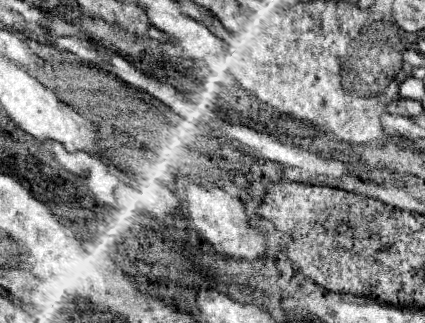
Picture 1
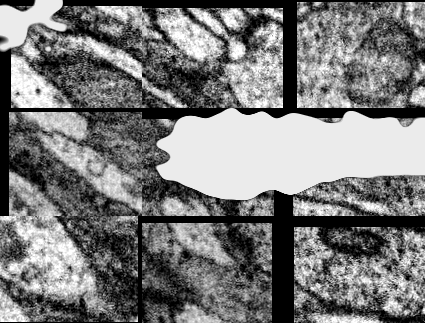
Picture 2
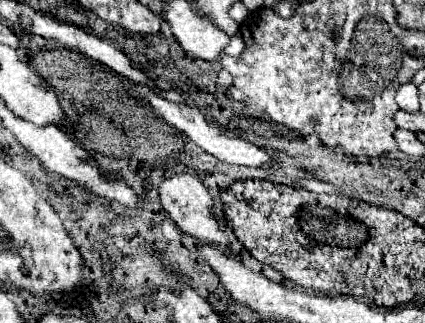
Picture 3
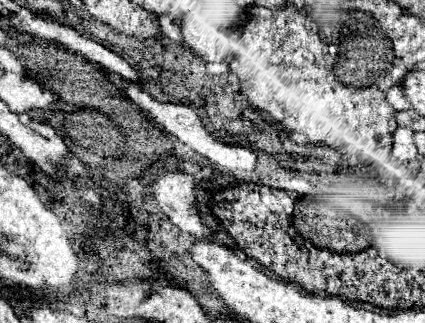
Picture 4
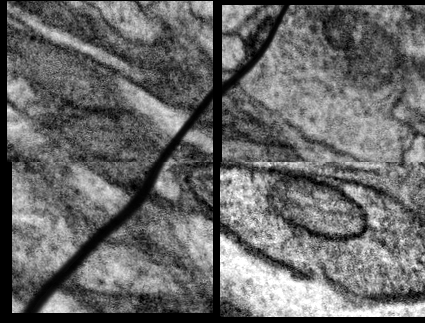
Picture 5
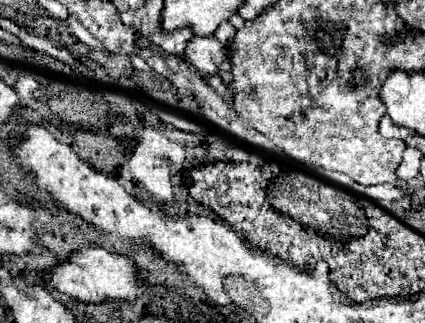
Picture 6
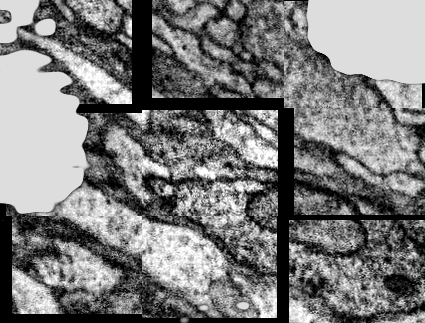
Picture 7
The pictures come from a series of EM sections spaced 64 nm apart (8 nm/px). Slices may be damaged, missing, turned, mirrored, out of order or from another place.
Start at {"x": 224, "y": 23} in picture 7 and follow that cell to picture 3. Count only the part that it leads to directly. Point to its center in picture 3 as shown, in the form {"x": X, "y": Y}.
{"x": 204, "y": 41}

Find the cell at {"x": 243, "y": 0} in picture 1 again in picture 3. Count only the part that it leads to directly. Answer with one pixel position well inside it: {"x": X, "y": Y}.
{"x": 254, "y": 3}

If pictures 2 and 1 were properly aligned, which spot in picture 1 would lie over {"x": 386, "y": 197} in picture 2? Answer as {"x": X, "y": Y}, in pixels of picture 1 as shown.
{"x": 381, "y": 181}

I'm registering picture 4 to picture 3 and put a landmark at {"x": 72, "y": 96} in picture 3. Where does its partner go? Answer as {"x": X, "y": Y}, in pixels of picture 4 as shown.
{"x": 78, "y": 100}

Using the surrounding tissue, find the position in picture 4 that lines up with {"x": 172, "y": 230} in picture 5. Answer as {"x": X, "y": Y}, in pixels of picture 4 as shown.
{"x": 179, "y": 255}

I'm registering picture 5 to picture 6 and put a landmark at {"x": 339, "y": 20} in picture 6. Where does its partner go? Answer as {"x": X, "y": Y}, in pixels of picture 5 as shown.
{"x": 347, "y": 11}

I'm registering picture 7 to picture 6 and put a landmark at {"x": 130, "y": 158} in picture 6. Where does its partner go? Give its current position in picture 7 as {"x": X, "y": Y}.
{"x": 130, "y": 177}

